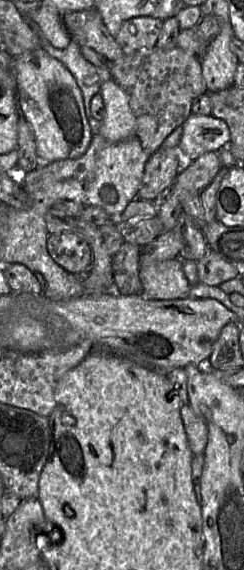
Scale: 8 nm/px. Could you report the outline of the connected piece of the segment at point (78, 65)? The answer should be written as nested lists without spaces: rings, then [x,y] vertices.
[[[29,20],[32,29],[40,38],[41,46],[55,59],[59,60],[74,76],[83,96],[86,118],[93,134],[98,133],[100,122],[91,116],[92,98],[100,92],[102,84],[112,79],[109,67],[98,67],[86,60],[81,53],[81,45],[75,40],[64,48],[56,48],[48,40],[40,26]]]

